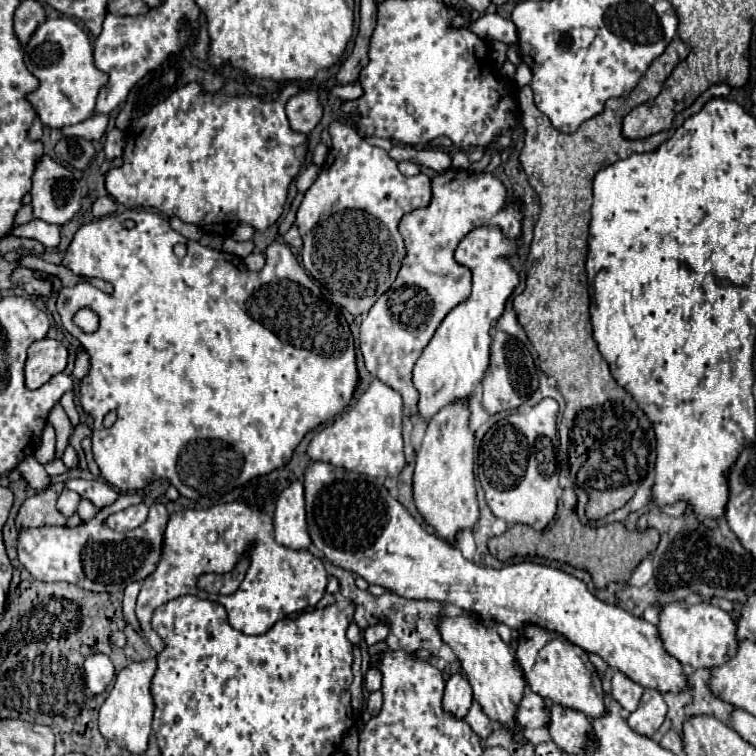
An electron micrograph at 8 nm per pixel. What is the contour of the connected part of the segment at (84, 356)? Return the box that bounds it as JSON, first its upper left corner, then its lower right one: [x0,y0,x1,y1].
[73,351,90,379]

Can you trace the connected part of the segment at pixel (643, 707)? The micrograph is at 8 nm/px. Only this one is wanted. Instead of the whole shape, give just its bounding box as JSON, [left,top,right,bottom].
[627,688,667,738]

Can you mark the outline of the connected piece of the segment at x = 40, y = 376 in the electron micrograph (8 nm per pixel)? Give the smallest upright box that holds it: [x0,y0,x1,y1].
[25,338,67,390]

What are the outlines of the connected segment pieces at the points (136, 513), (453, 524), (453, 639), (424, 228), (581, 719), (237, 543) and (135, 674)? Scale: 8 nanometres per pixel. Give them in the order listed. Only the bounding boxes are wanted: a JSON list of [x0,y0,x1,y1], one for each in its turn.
[[107,502,147,532],[413,398,479,542],[439,616,527,742],[359,168,523,418],[547,704,591,754],[135,502,327,654],[99,658,157,754]]

